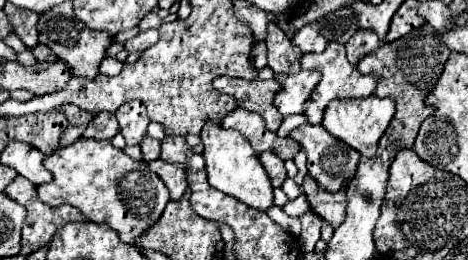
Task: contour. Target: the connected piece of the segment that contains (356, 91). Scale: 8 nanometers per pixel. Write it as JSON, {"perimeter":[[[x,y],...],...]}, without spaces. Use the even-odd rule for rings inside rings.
{"perimeter":[[[333,41],[331,45],[327,45],[327,49],[323,53],[305,53],[301,57],[301,67],[303,69],[315,69],[321,73],[321,83],[315,87],[315,93],[311,95],[311,101],[307,101],[307,121],[309,123],[321,123],[323,119],[323,111],[327,109],[329,101],[333,99],[361,99],[361,97],[371,97],[375,93],[377,87],[377,77],[371,75],[361,75],[357,71],[355,65],[351,65],[345,57],[345,47],[337,41]]]}

